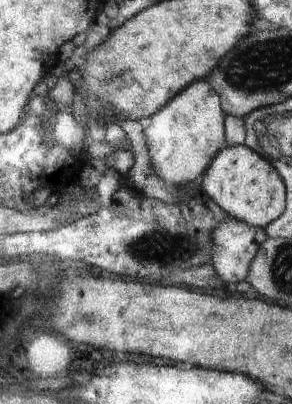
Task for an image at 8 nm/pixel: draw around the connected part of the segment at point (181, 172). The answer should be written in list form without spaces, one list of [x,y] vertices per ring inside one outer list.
[[[208,79],[195,82],[147,122],[146,138],[155,174],[166,181],[169,191],[201,182],[228,142],[227,114],[222,96]]]

